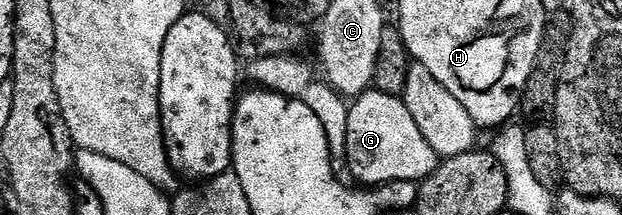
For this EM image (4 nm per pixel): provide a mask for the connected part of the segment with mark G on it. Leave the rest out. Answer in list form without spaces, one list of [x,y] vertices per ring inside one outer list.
[[[374,88],[361,93],[350,105],[347,122],[345,162],[356,183],[364,187],[381,187],[391,181],[420,183],[440,164],[441,157],[423,137],[415,118],[402,97],[383,94]]]

